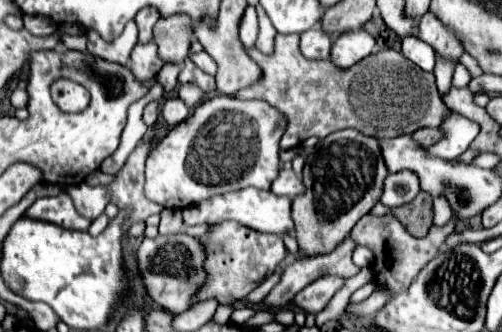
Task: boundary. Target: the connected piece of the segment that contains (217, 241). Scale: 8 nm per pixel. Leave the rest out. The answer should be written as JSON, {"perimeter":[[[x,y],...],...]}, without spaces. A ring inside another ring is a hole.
{"perimeter":[[[231,220],[223,224],[211,224],[201,242],[207,250],[207,280],[203,282],[199,296],[195,296],[195,302],[215,298],[219,304],[233,304],[237,300],[243,300],[251,290],[255,290],[255,286],[259,286],[267,276],[271,276],[277,264],[287,256],[281,236],[255,232],[253,228],[235,224]]]}

